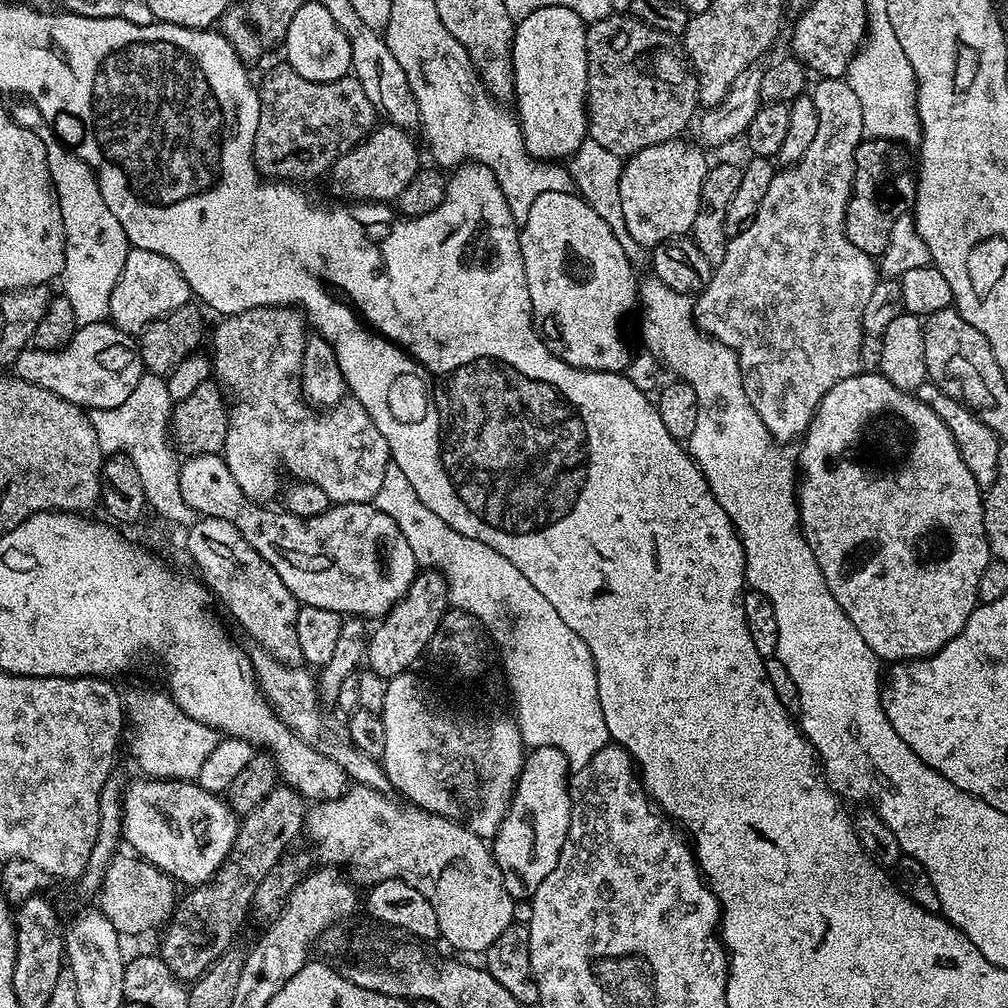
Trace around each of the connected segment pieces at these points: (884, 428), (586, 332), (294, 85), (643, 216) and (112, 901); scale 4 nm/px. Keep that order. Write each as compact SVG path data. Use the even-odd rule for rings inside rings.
M864 370L838 382L825 394L803 440L800 452L798 448L800 526L804 529L806 542L826 578L830 594L834 594L846 618L850 618L854 626L858 626L858 634L866 638L866 646L870 646L870 650L881 661L923 660L925 656L932 656L942 650L942 646L946 646L946 642L950 642L950 638L954 638L962 630L962 626L966 626L970 614L977 608L978 581L990 559L988 535L984 529L982 489L974 482L974 474L970 474L970 466L966 466L950 430L946 430L946 422L942 422L942 418L938 418L938 414L934 414L934 410L930 410L930 406L923 404L913 393L898 390L898 386L875 371Z
M575 191L538 194L519 234L534 324L544 343L559 360L565 360L575 368L623 373L628 364L628 348L620 333L620 323L638 300L638 276L632 273L629 249L614 238L612 227L602 222Z
M287 66L276 68L264 81L259 81L260 113L258 126L254 134L252 157L256 163L256 171L261 177L272 182L304 182L312 180L329 171L343 155L360 145L377 123L377 109L370 102L366 90L362 90L360 81L349 74L335 80L319 84L310 82L310 78L302 78L294 69Z
M684 138L667 140L646 146L646 150L638 150L623 161L622 218L633 245L641 244L645 250L651 250L663 240L691 233L694 218L698 218L702 182L710 167L710 160L704 157L705 149L696 144L687 144Z
M118 854L109 863L101 890L96 897L99 911L112 922L119 935L126 938L148 932L162 922L167 923L176 905L176 886L172 878L148 861L127 855Z

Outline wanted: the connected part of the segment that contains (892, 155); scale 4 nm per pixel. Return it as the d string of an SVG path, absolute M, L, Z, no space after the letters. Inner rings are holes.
M863 139L856 151L856 173L852 183L852 197L844 215L846 234L858 250L879 258L890 242L894 222L905 215L916 202L914 160L893 140Z

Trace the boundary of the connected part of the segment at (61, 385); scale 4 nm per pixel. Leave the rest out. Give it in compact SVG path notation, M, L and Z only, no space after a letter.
M104 320L93 321L86 326L81 325L71 341L59 350L44 351L32 346L21 351L12 363L16 378L50 390L85 410L113 409L114 406L122 405L144 375L143 360L129 333Z

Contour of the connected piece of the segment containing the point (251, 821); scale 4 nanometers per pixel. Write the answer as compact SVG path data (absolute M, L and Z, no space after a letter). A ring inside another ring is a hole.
M275 786L250 812L239 821L236 840L224 864L212 876L213 880L258 880L266 877L280 856L289 851L292 839L300 834L304 813L305 797L287 786Z

